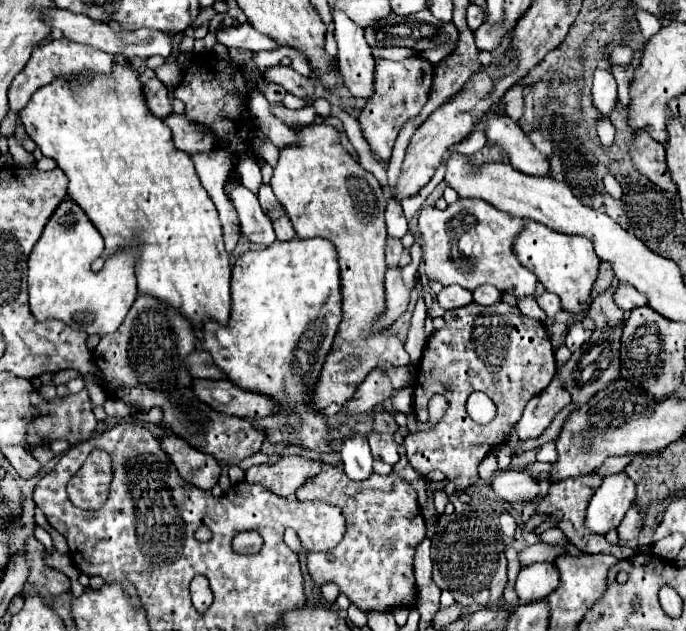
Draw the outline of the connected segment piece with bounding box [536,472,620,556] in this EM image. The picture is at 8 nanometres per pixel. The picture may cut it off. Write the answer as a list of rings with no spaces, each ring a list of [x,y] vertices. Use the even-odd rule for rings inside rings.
[[[590,472],[590,474],[584,474],[584,476],[576,476],[576,478],[568,478],[568,480],[560,480],[556,484],[550,484],[550,490],[540,500],[536,512],[548,512],[550,516],[556,516],[558,518],[558,528],[562,528],[562,532],[566,534],[566,538],[574,546],[578,546],[580,550],[584,550],[588,554],[602,552],[602,554],[618,556],[620,548],[608,544],[604,536],[588,536],[588,532],[584,532],[584,512],[586,512],[586,506],[588,506],[590,498],[594,496],[594,492],[596,492],[596,488],[600,484],[602,484],[602,476],[596,474],[596,472]]]

